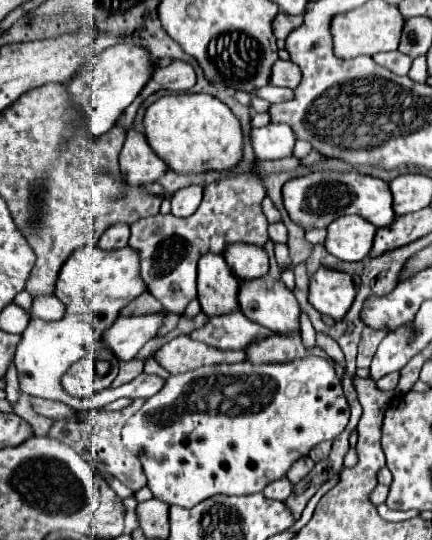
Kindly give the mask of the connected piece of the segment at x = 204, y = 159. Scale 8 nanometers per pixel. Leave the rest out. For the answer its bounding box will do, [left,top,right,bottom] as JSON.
[144,94,244,174]

